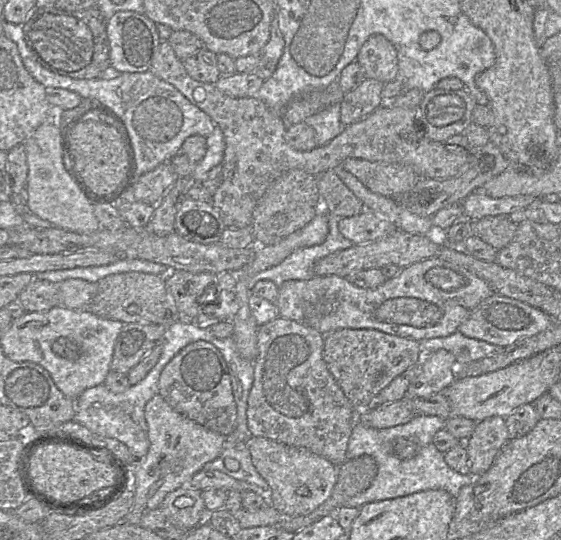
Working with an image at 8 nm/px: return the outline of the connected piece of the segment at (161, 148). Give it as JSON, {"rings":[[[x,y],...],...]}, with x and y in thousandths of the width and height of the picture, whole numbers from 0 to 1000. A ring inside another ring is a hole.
{"rings":[[[50,83],[48,94],[39,96],[39,111],[53,139],[80,163],[114,163],[139,172],[146,181],[171,183],[216,217],[237,267],[244,328],[298,302],[321,281],[326,263],[337,252],[353,248],[367,256],[380,244],[383,228],[365,207],[342,193],[308,157],[267,131],[217,135],[200,146],[127,144],[77,124],[50,94]]]}

